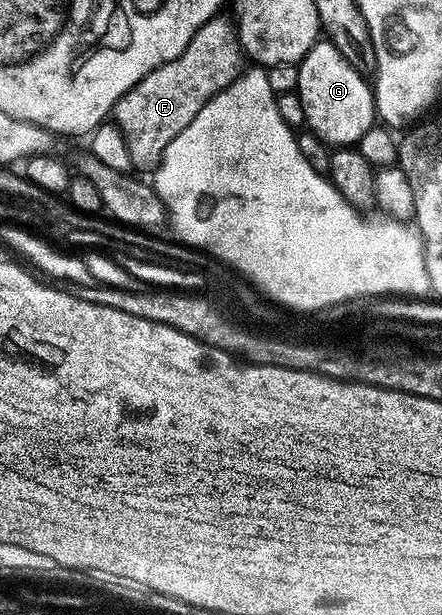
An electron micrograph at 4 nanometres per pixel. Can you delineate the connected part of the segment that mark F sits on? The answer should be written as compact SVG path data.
M217 16L194 32L190 44L186 44L177 58L154 68L154 72L138 80L130 92L120 97L116 102L115 117L136 118L134 166L137 171L155 171L166 152L166 144L170 144L170 140L202 112L213 96L225 90L241 74L240 58L242 51L236 28L229 19L227 22L224 16Z

